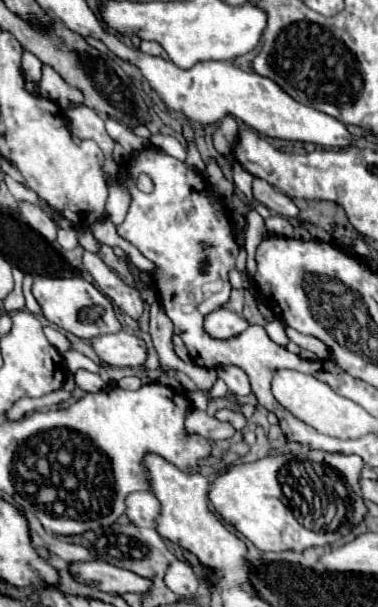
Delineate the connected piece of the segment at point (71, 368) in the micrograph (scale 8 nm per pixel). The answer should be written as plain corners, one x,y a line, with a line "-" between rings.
68,350
62,354
63,362
69,374
74,374
78,369
86,369
92,373
99,373
99,365
79,352

